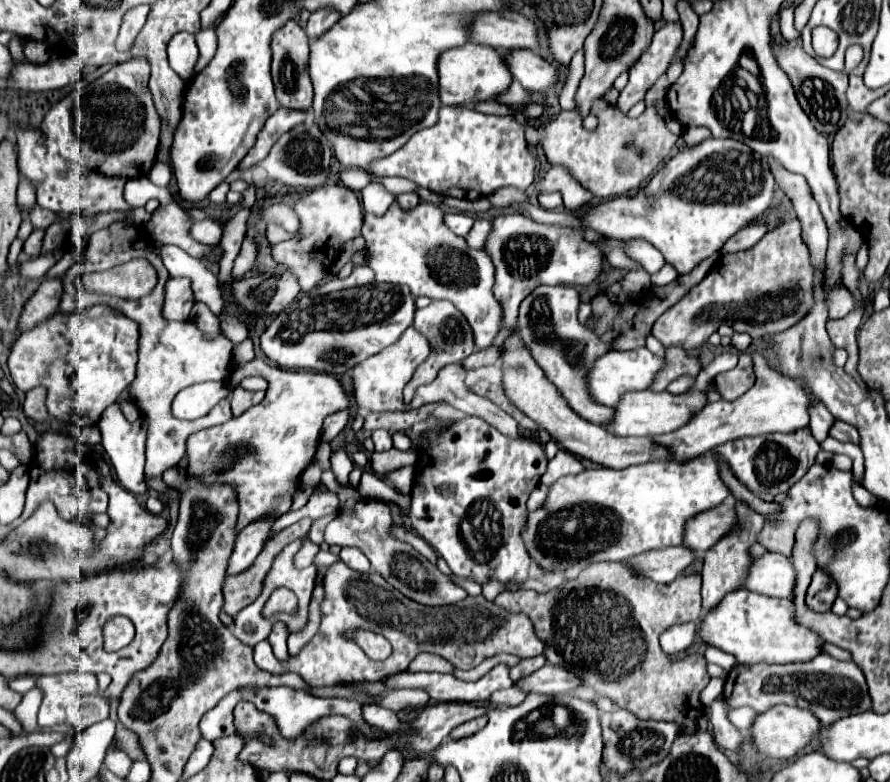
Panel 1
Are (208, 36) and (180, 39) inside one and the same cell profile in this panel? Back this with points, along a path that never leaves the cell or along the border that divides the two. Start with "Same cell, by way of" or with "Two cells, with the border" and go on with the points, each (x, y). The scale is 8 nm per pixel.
Two cells, with the border (190, 77), (192, 75), (195, 63), (198, 61), (199, 58), (199, 50), (197, 47), (196, 37), (194, 36), (194, 34)

